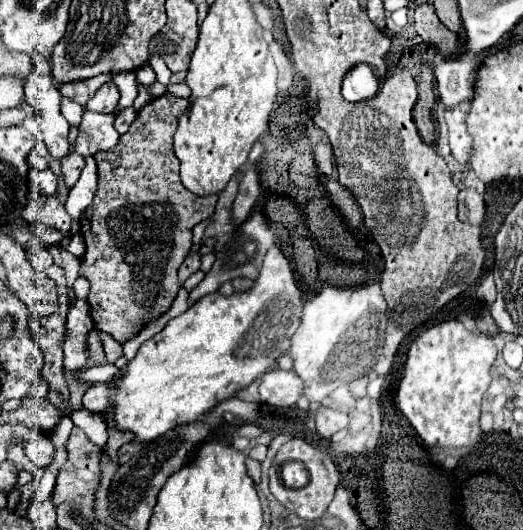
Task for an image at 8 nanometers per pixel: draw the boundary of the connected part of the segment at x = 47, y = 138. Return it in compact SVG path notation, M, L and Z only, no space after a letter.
M32 56L32 72L26 80L26 100L38 110L42 142L52 158L64 158L70 152L68 122L60 114L60 92L50 74L50 62Z

